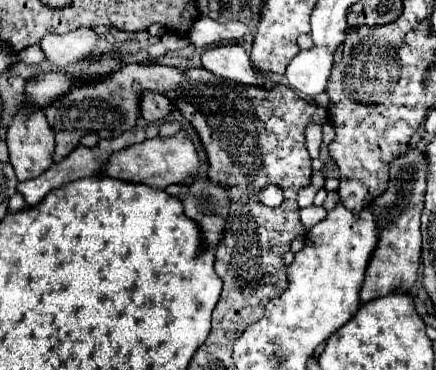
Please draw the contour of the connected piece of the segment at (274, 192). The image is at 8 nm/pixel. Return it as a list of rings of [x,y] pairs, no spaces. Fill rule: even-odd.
[[[274,184],[266,186],[266,190],[260,194],[260,202],[266,204],[266,206],[280,206],[282,198],[284,198],[282,190],[278,186],[274,186]]]

